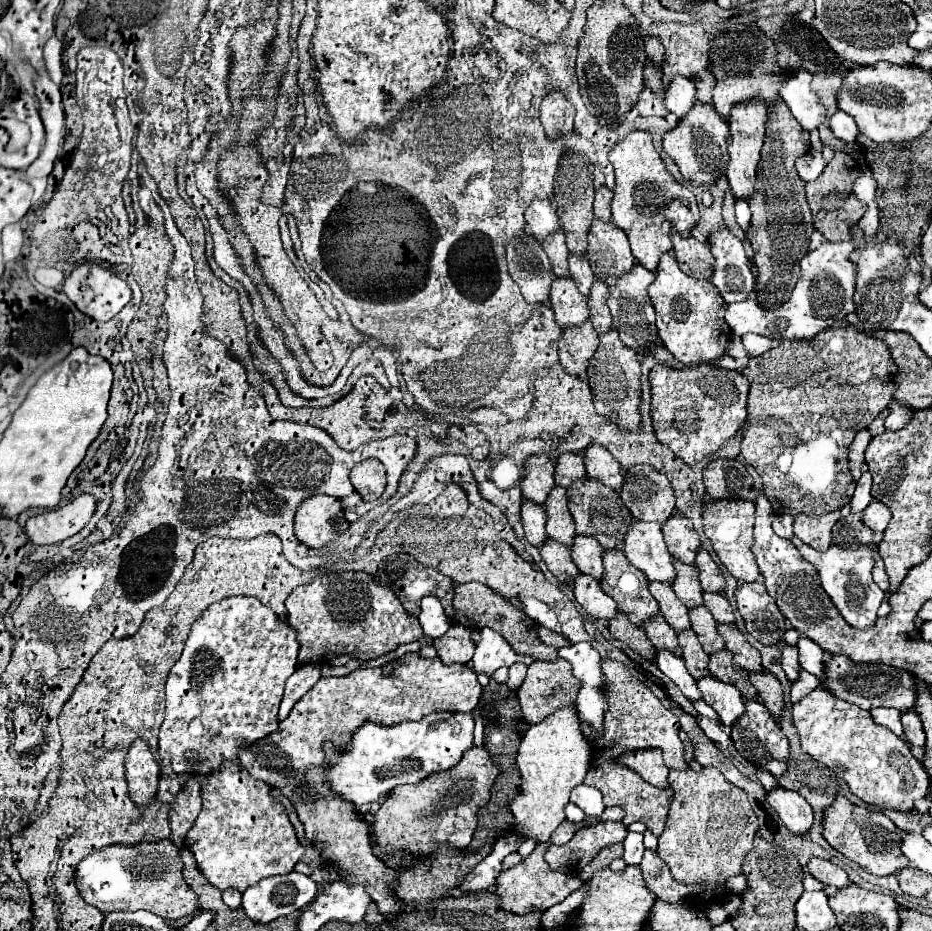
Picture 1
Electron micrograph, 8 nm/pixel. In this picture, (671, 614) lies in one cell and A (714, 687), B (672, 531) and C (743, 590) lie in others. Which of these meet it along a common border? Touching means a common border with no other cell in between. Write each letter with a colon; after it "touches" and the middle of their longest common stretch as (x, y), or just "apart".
A: apart
B: apart
C: apart

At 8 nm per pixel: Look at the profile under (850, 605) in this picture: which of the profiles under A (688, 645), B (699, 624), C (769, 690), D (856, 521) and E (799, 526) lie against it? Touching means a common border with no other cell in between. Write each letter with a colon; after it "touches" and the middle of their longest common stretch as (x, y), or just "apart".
A: apart
B: apart
C: apart
D: touches (855, 546)
E: touches (812, 548)

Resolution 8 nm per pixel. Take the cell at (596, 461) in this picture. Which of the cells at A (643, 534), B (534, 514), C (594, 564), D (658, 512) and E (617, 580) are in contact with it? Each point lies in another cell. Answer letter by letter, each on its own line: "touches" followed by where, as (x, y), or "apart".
A: apart
B: apart
C: apart
D: touches (624, 479)
E: apart

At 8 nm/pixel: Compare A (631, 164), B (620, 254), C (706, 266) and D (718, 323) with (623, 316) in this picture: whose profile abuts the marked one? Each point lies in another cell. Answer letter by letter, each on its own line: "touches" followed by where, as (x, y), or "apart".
A: touches (646, 268)
B: touches (624, 275)
C: apart
D: touches (654, 308)

